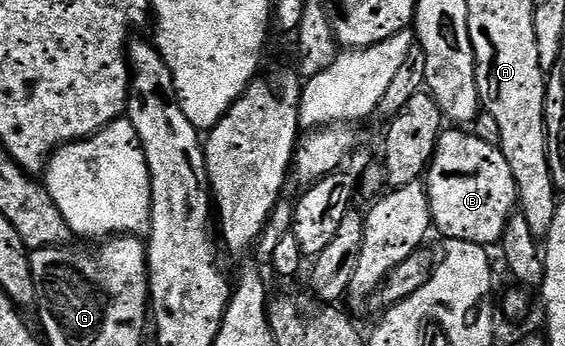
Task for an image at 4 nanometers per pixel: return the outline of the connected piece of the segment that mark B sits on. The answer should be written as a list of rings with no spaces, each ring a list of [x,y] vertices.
[[[468,130],[441,131],[436,143],[436,153],[426,173],[426,187],[432,228],[441,232],[444,240],[465,240],[485,246],[499,245],[504,238],[508,220],[517,211],[518,197],[514,174],[510,170],[510,162],[506,162],[504,153],[499,147],[482,142],[481,138]]]

